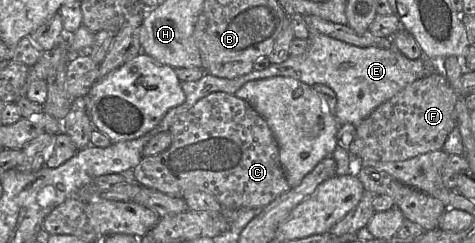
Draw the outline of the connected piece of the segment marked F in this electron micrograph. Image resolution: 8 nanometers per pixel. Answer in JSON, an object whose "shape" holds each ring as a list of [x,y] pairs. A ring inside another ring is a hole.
{"shape":[[[430,72],[379,105],[362,120],[356,126],[356,136],[348,152],[359,160],[396,162],[443,149],[449,133],[457,126],[457,101],[458,93],[446,76]]]}

